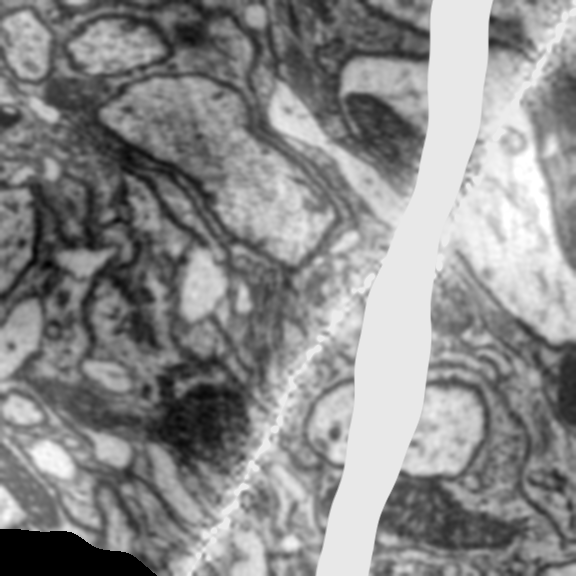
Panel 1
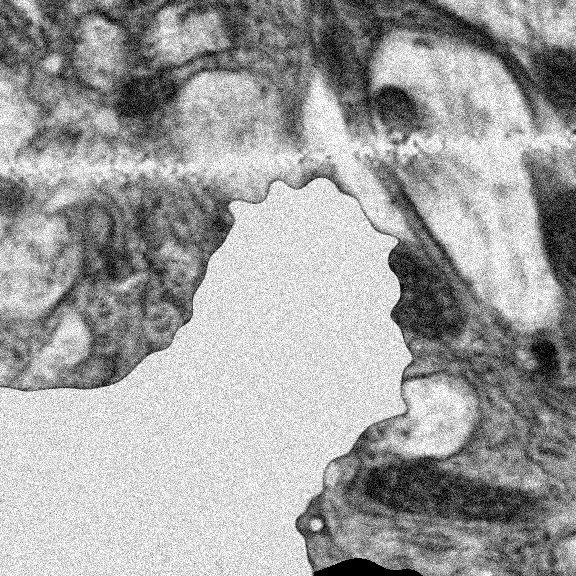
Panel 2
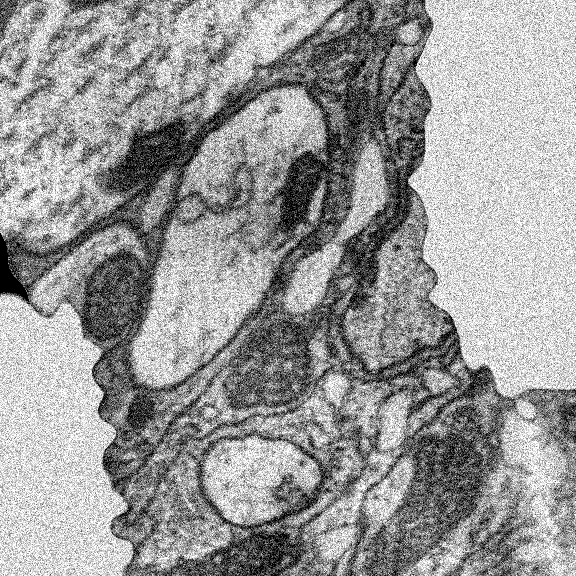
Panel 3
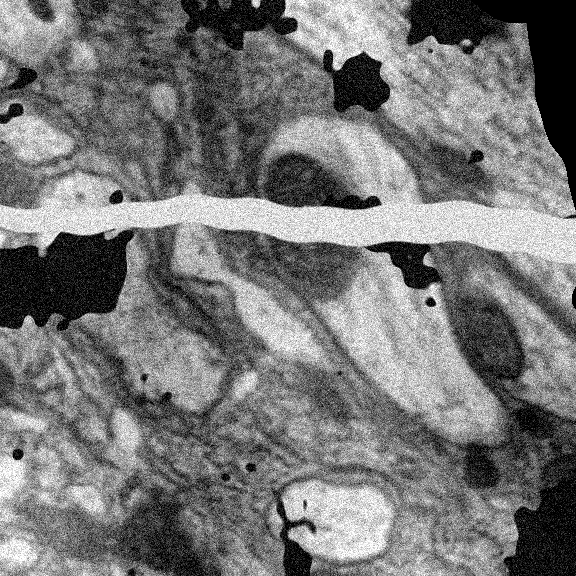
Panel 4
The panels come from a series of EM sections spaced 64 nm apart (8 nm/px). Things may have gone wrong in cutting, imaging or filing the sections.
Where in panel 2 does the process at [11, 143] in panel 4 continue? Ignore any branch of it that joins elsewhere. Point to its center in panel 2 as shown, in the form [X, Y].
[177, 32]

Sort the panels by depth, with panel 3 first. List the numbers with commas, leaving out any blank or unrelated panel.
3, 2, 1, 4

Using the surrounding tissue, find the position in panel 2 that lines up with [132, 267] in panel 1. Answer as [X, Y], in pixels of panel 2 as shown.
[156, 288]

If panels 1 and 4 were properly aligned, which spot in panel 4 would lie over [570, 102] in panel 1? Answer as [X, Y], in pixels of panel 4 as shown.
[437, 150]

